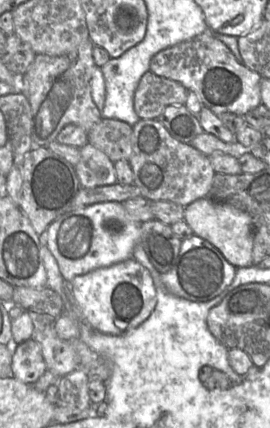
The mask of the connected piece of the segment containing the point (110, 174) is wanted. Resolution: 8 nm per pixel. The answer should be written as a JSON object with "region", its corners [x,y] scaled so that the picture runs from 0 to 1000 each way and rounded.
{"region":[[[333,334],[296,346],[296,374],[278,388],[278,400],[304,439],[352,439],[433,428],[426,381],[385,355]]]}

